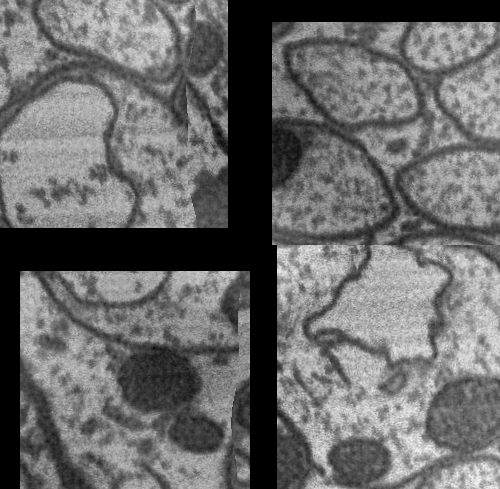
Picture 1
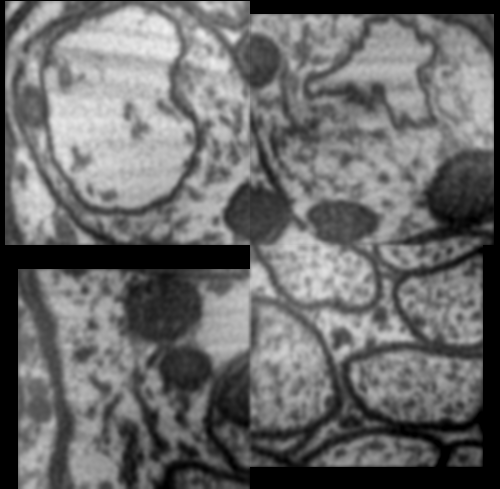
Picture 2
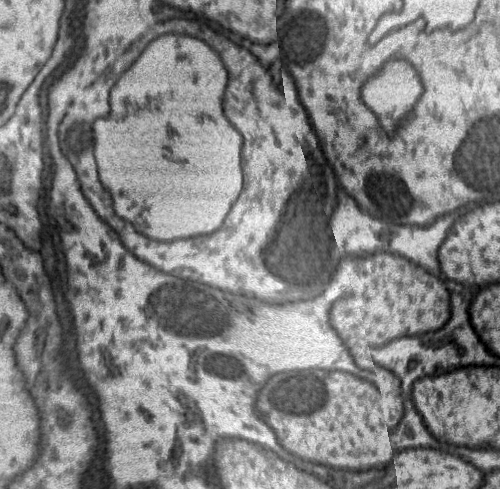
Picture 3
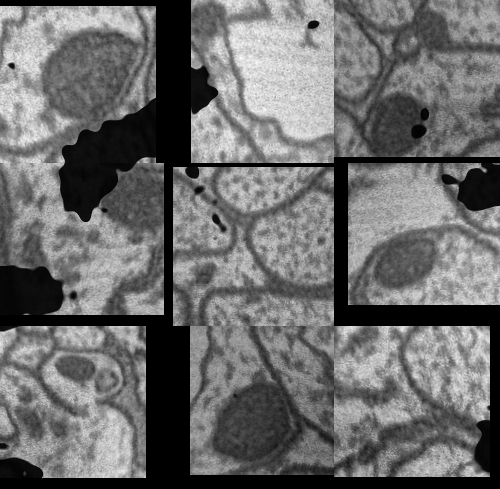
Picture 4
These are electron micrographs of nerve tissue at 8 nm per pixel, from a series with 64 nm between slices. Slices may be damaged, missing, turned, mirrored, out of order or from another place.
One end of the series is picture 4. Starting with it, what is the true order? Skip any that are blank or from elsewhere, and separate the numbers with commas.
4, 3, 2, 1

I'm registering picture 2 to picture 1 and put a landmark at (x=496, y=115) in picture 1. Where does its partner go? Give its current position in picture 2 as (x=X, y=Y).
(x=453, y=321)

